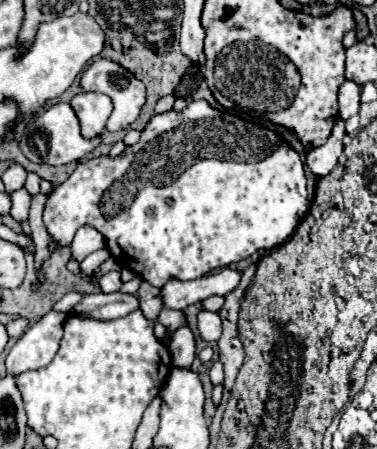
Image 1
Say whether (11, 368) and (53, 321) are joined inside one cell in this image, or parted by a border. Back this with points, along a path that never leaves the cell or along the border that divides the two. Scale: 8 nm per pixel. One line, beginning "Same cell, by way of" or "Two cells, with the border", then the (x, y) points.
Same cell, by way of (27, 343)

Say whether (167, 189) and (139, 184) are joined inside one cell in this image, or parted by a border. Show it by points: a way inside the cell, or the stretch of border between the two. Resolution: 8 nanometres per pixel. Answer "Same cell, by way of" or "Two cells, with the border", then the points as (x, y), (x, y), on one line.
Same cell, by way of (155, 191)

